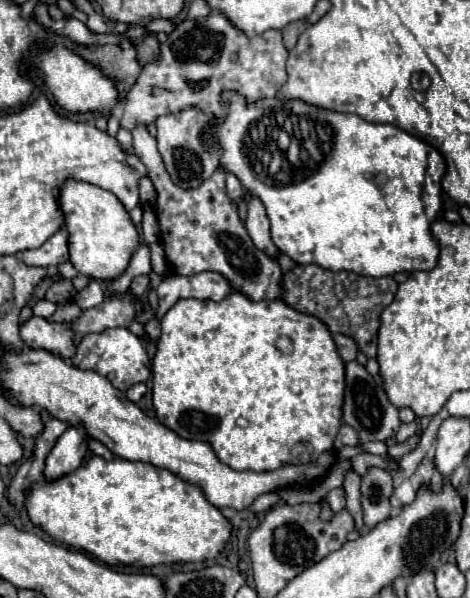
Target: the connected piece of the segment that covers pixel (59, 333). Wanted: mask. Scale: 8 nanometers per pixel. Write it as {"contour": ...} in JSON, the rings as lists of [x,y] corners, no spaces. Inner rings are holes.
{"contour":[[[30,317],[20,325],[22,341],[32,349],[48,349],[58,353],[62,359],[72,359],[76,355],[74,329],[70,323],[56,323],[44,317]]]}

